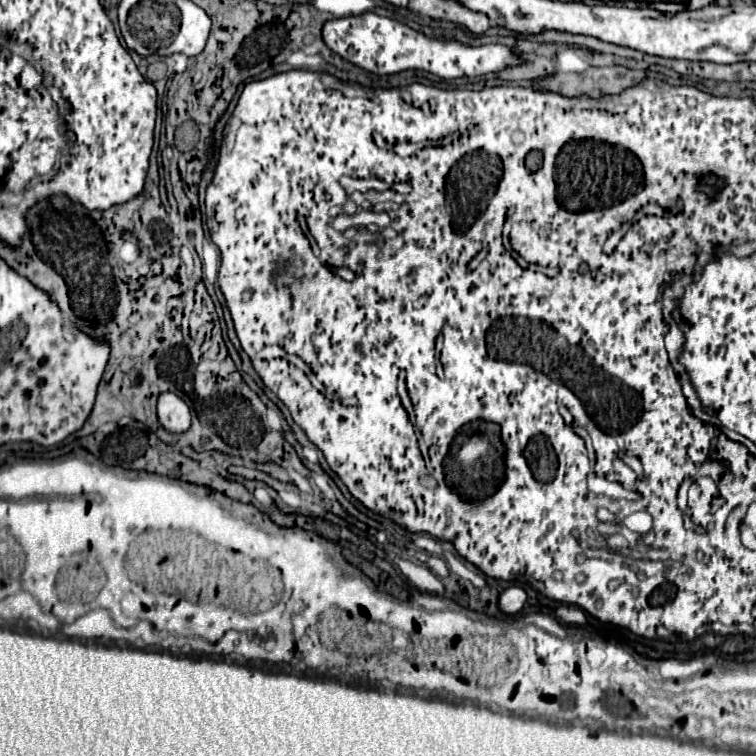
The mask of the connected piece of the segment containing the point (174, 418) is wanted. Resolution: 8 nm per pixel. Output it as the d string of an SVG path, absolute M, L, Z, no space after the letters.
M161 393L157 415L161 427L169 433L185 433L191 427L191 409L181 397L175 397L173 393Z

